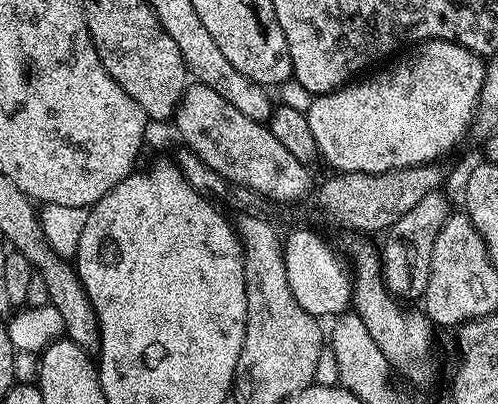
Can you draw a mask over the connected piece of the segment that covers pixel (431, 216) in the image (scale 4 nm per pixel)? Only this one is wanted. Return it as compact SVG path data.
M444 192L428 193L399 219L384 234L385 246L380 246L381 274L389 294L402 303L417 303L424 298L427 279L431 275L431 251L435 247L435 239L439 239L439 231L443 223L451 215L449 201Z

